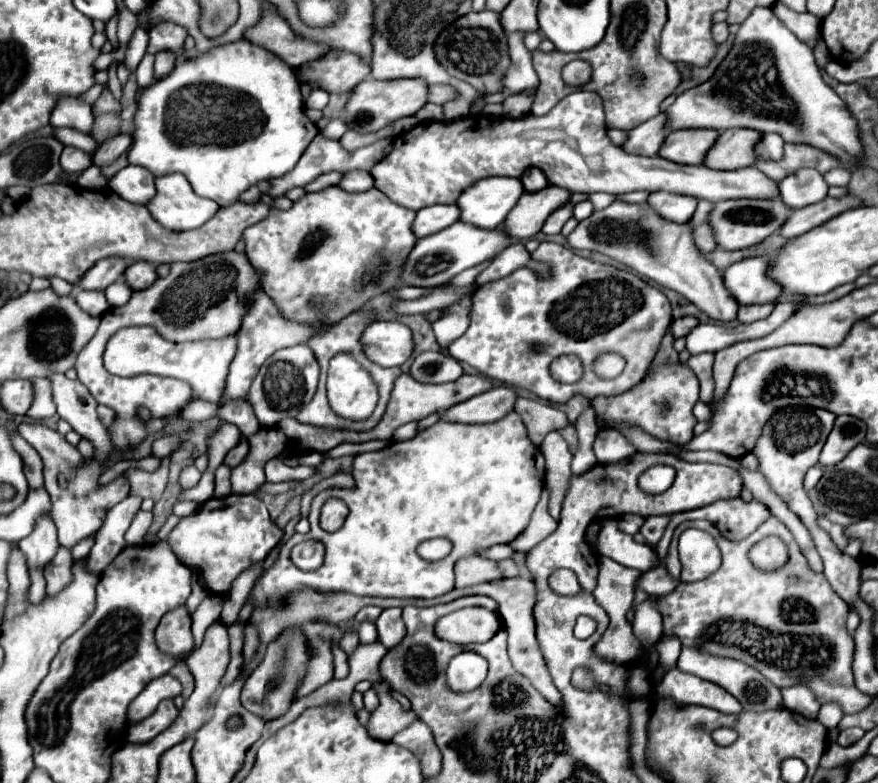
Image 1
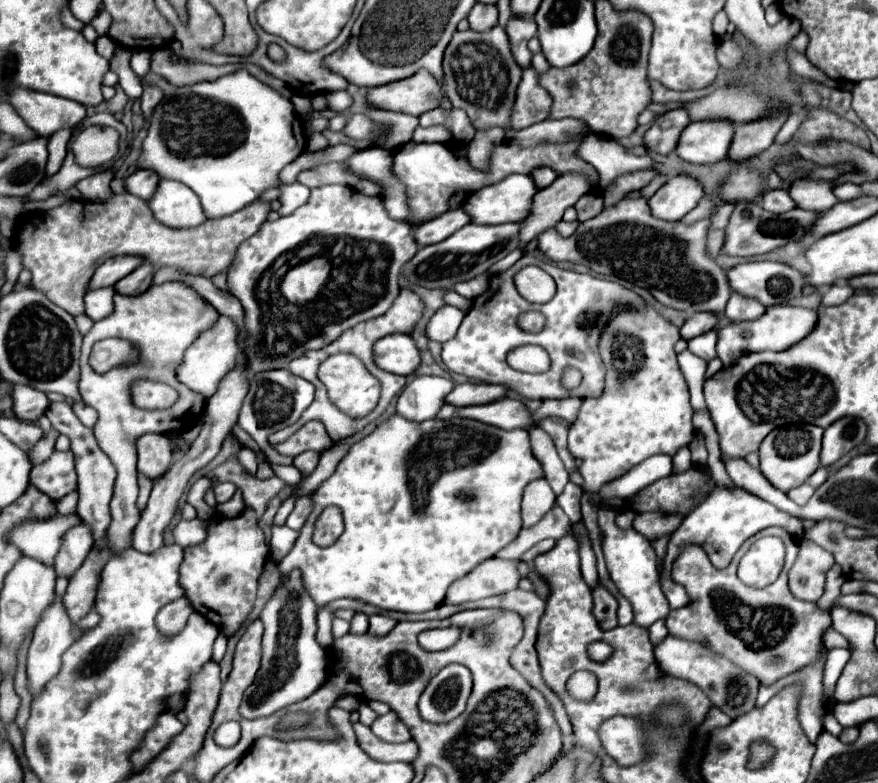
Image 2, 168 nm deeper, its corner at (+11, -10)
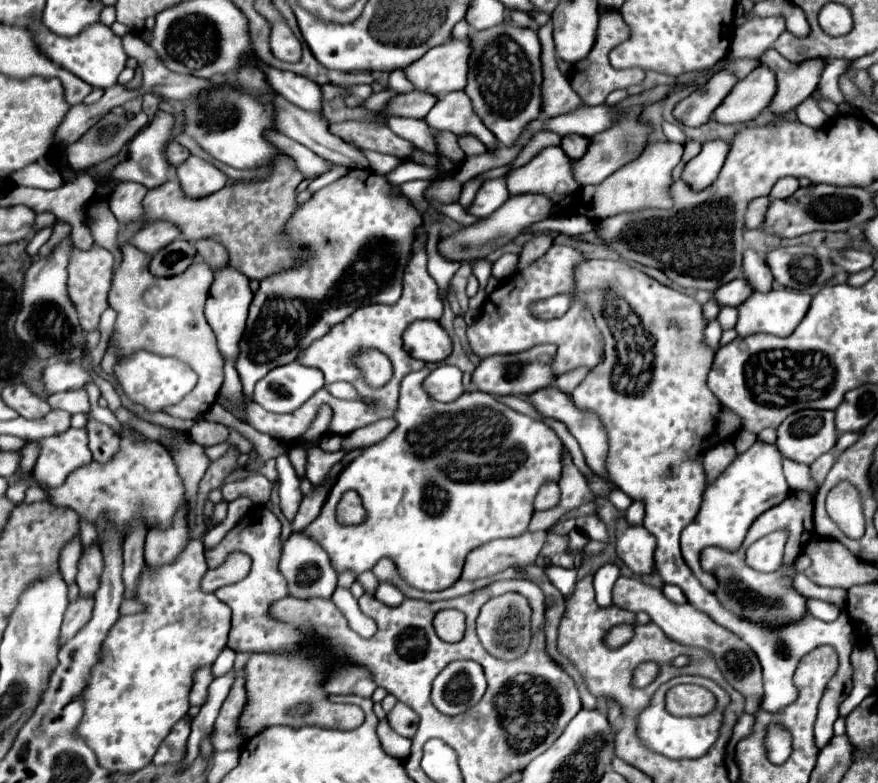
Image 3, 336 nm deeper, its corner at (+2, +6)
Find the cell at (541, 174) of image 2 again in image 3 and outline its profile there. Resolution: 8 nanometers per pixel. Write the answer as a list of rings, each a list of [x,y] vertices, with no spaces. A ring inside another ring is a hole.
[[[567,134],[567,136],[563,136],[561,148],[569,154],[569,158],[579,160],[579,158],[585,154],[585,150],[589,148],[589,142],[591,142],[591,138],[587,138],[587,136],[581,136],[581,134]]]

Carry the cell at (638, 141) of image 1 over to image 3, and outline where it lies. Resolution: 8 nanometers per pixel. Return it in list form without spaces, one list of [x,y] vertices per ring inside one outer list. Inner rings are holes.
[[[721,70],[713,74],[705,86],[699,86],[693,94],[689,94],[675,106],[673,116],[687,126],[701,126],[709,122],[713,110],[723,102],[723,98],[735,84],[737,76],[731,70]]]

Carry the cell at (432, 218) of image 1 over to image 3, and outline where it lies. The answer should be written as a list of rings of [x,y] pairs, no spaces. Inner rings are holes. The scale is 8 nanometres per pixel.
[[[505,178],[485,180],[485,184],[479,188],[479,192],[477,192],[477,196],[475,196],[473,206],[471,206],[467,212],[485,218],[485,216],[493,214],[497,208],[501,208],[501,204],[505,204],[509,196],[511,196],[511,194],[509,194],[509,190],[507,190]]]

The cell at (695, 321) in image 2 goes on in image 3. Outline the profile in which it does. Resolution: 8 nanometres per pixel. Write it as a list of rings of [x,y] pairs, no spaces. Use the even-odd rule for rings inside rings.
[[[737,278],[737,280],[729,282],[729,284],[723,284],[723,286],[715,292],[715,298],[721,302],[721,306],[739,306],[739,304],[743,304],[743,302],[749,298],[749,294],[753,294],[753,292],[755,292],[755,290],[753,290],[753,286],[751,286],[747,280]]]

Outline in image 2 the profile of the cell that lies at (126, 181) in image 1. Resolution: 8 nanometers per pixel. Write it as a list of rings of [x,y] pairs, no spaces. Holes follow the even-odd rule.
[[[136,170],[124,180],[126,190],[140,200],[148,200],[156,190],[156,184],[158,184],[158,176],[150,170]]]

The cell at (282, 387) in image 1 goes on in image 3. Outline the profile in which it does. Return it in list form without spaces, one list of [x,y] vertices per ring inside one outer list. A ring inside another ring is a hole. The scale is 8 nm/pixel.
[[[299,362],[273,368],[255,388],[255,402],[275,414],[297,410],[323,386],[323,376],[315,368],[305,368]]]

